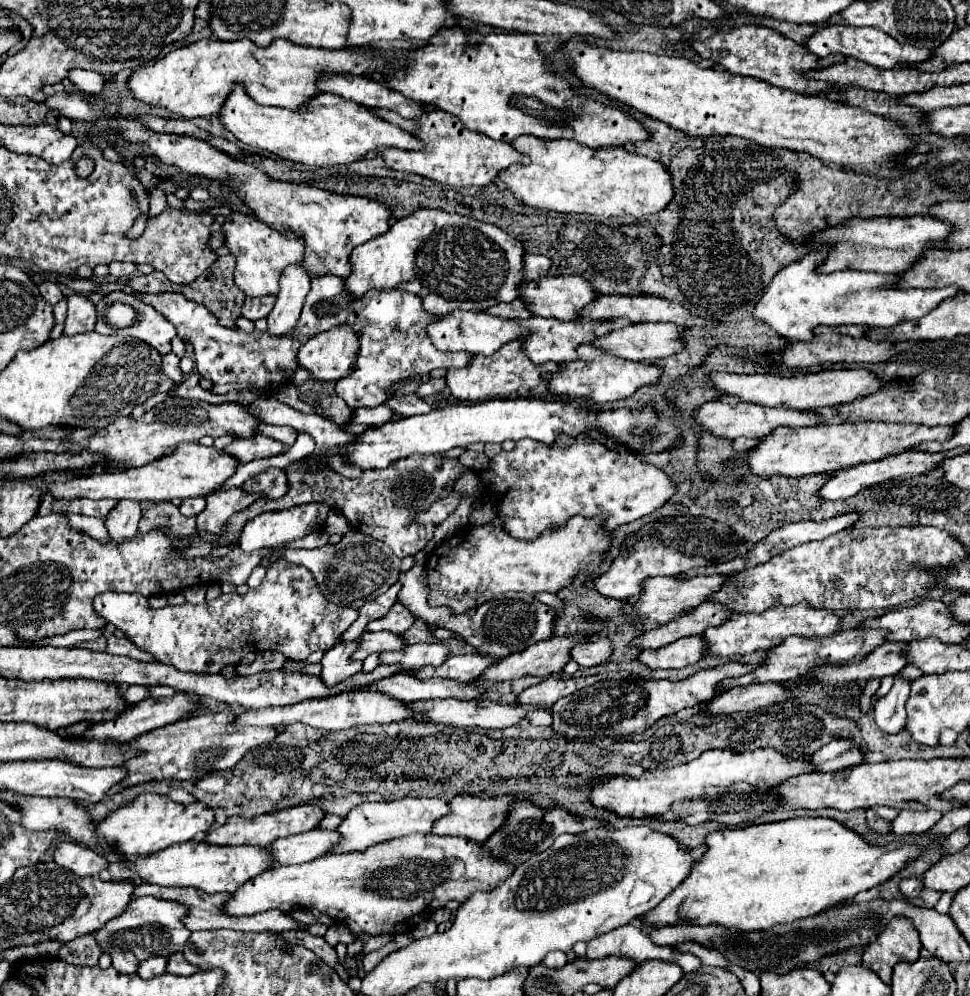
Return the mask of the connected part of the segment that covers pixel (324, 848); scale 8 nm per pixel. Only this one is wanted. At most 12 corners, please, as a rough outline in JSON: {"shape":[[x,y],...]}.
{"shape":[[308,830],[268,846],[276,866],[304,864],[328,852],[338,832]]}

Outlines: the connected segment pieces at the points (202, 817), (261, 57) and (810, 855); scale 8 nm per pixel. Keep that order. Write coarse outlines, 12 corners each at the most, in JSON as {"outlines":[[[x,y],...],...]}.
{"outlines":[[[140,794],[96,834],[126,858],[146,858],[208,832],[204,802]],[[204,38],[128,78],[132,96],[216,116],[234,82],[302,110],[322,70],[380,78],[362,50]],[[830,818],[706,836],[640,920],[744,932],[886,882],[924,846]]]}

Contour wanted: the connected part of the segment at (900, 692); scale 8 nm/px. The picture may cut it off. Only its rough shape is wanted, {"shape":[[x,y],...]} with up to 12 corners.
{"shape":[[896,678],[874,704],[880,730],[898,734],[906,720],[910,682]]}

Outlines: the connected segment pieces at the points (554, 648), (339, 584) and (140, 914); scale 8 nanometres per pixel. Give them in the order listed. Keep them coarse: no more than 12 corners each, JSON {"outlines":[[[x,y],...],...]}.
{"outlines":[[[584,636],[542,640],[500,658],[474,680],[508,682],[562,672]],[[358,530],[286,548],[330,602],[356,610],[398,580],[400,558]],[[136,898],[94,930],[104,954],[182,952],[186,908]]]}

